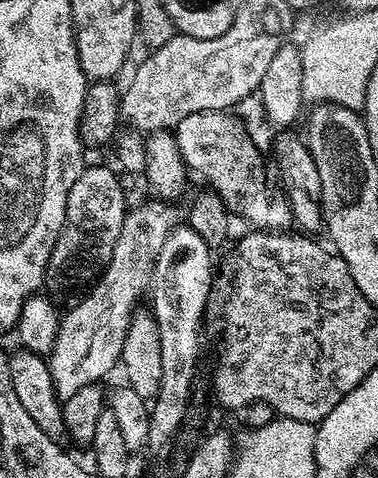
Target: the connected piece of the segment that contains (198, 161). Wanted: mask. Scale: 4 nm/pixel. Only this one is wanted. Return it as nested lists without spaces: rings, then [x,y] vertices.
[[[218,109],[217,111],[197,111],[193,115],[185,115],[174,127],[177,151],[181,151],[181,159],[187,164],[192,174],[200,173],[208,181],[210,188],[218,193],[232,214],[238,215],[247,222],[248,226],[259,231],[287,231],[292,228],[291,209],[280,194],[271,190],[267,182],[267,169],[263,166],[263,157],[257,146],[251,142],[249,134],[243,130],[243,125],[237,118],[231,117],[230,112]]]

